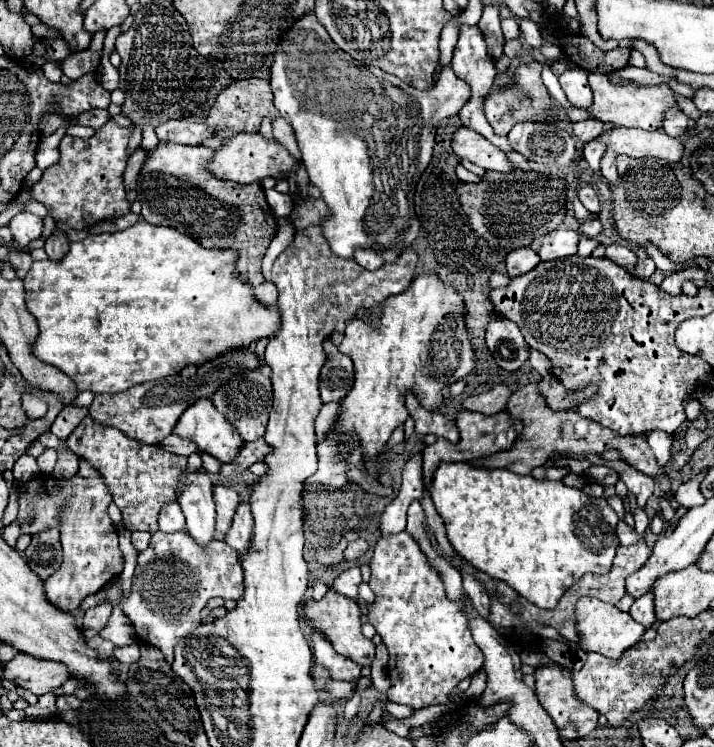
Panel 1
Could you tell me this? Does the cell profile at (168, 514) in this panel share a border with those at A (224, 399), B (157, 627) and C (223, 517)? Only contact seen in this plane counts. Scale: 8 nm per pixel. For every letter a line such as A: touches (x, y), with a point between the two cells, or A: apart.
A: apart
B: touches (171, 532)
C: apart

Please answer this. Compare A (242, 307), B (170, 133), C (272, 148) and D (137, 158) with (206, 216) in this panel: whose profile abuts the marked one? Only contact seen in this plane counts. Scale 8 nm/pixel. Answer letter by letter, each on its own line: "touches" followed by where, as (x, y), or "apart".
A: touches (203, 247)
B: touches (180, 143)
C: touches (226, 179)
D: touches (140, 171)

